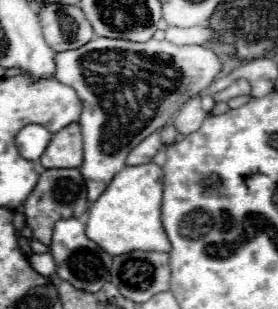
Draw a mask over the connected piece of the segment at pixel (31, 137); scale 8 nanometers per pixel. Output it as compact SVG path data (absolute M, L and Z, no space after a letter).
M32 123L32 125L26 125L24 129L20 129L20 133L16 135L16 147L24 159L38 161L46 149L50 137L52 137L52 133L48 129Z

